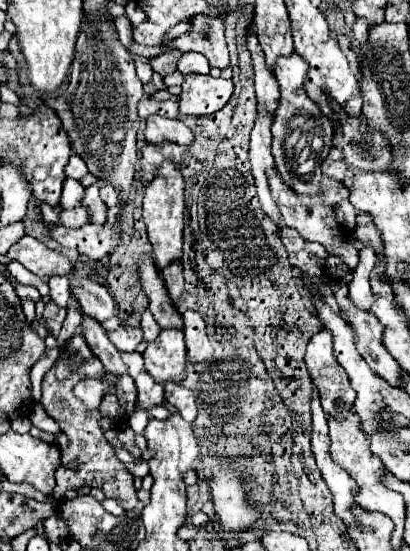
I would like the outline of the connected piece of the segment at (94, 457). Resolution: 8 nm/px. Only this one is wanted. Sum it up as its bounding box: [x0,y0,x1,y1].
[40,332,138,510]

